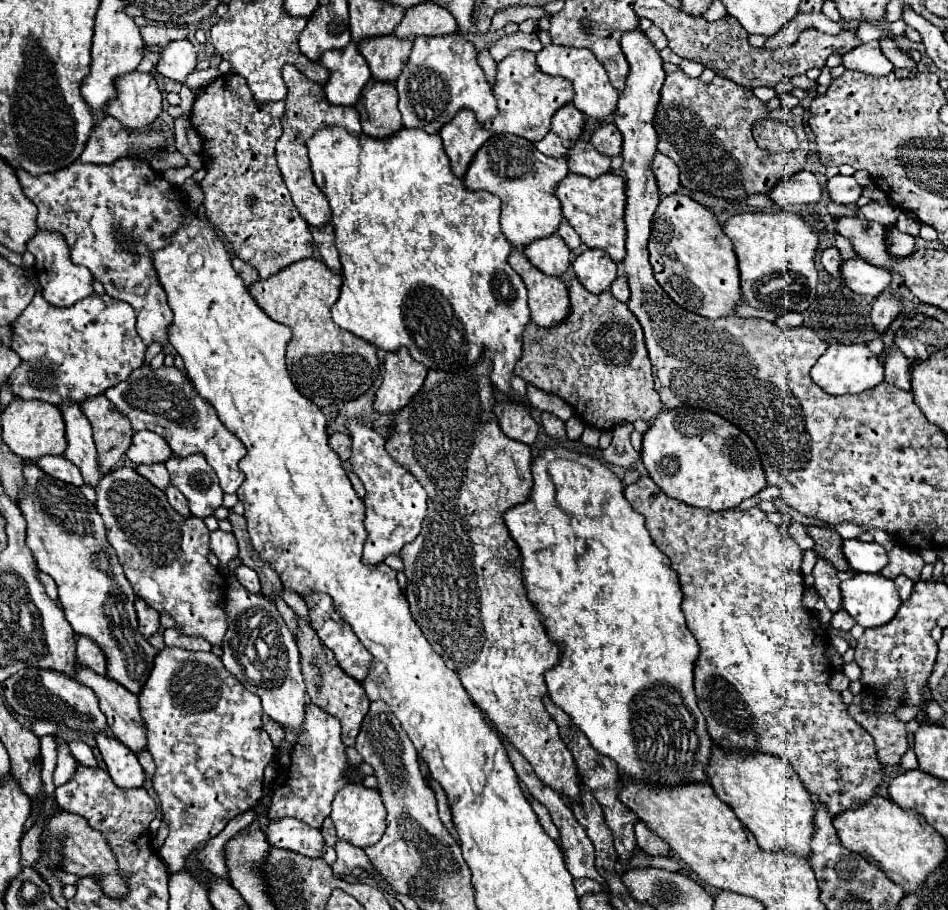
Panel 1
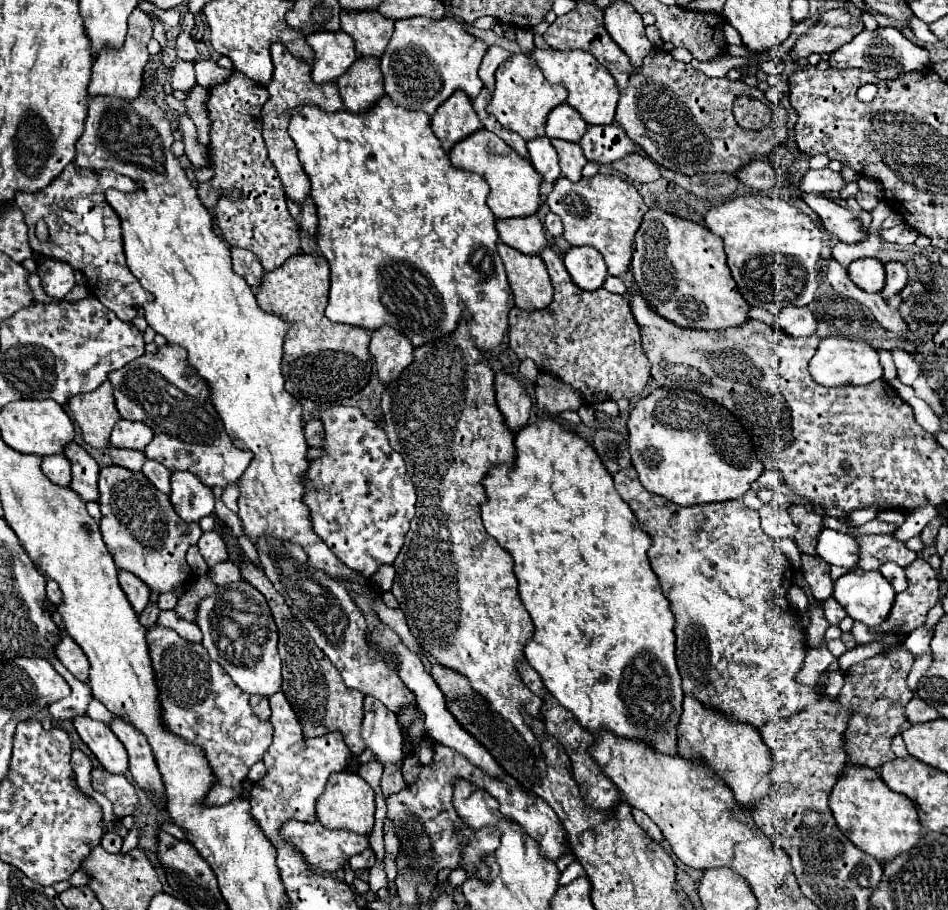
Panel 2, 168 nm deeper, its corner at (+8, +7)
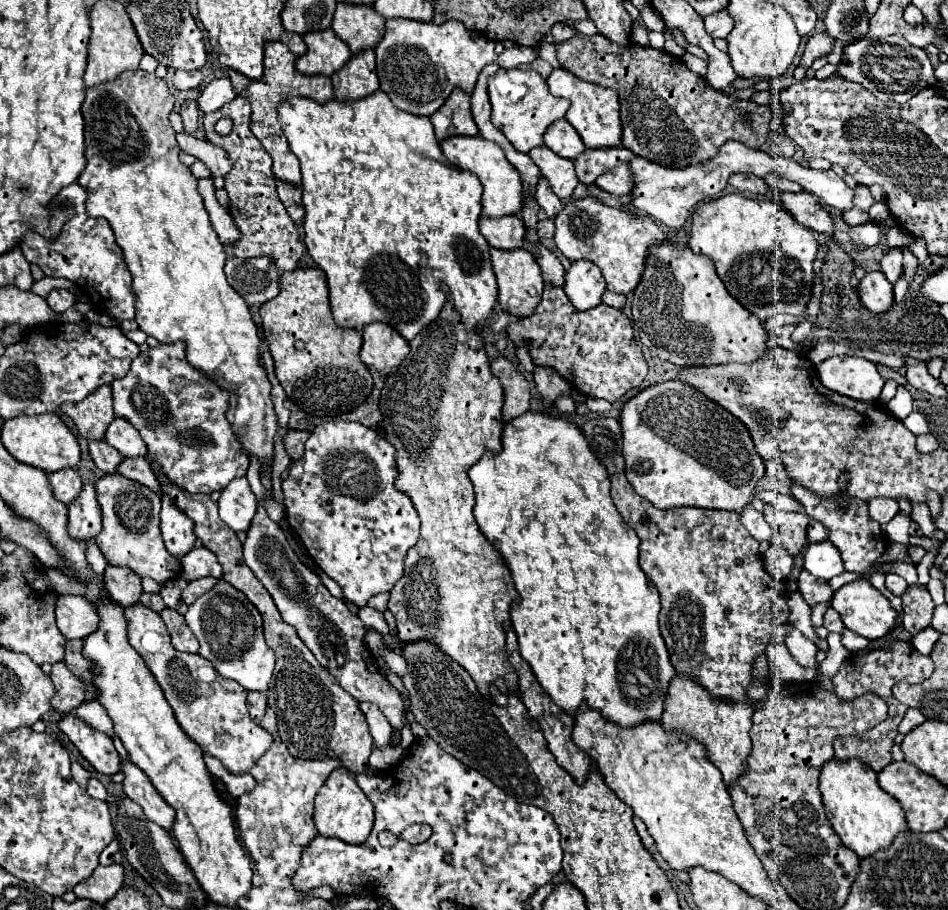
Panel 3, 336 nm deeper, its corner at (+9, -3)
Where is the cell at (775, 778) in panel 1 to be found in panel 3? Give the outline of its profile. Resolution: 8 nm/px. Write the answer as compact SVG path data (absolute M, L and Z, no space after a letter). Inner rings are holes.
M675 676L669 686L661 724L665 732L683 732L689 738L701 742L707 748L709 760L721 770L725 784L731 786L739 778L739 774L745 772L747 758L753 748L749 738L751 716L751 706L717 700L703 686L699 686L699 682L693 682L687 676Z

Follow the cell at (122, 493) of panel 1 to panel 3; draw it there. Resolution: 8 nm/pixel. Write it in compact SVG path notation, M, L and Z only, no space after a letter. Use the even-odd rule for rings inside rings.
M105 474L97 484L97 502L103 512L103 528L97 536L99 546L113 566L123 566L133 570L139 578L151 578L157 584L165 584L181 576L181 560L173 558L165 550L161 538L161 496L153 494L147 486L123 478L121 474Z

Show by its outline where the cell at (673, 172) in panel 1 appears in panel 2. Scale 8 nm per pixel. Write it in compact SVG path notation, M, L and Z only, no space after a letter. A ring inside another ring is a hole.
M638 154L626 156L618 162L614 162L612 168L618 170L620 174L624 174L626 178L630 178L632 182L656 182L660 178L658 168Z

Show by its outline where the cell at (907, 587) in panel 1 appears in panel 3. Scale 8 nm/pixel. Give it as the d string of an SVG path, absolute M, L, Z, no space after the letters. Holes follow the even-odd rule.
M887 574L885 588L887 588L891 594L901 596L901 594L905 592L905 588L907 588L907 582L905 582L901 576L897 576L897 574Z

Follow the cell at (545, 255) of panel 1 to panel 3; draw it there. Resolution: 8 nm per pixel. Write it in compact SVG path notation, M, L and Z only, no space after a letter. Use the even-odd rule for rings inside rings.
M481 216L479 228L481 234L487 238L489 246L493 248L501 248L501 250L523 248L525 224L519 216L505 216L505 218Z

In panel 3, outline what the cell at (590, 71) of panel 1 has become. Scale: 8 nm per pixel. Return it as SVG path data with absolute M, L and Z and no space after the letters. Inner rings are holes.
M555 68L547 76L547 84L553 96L567 98L571 102L565 118L579 132L587 148L605 148L605 146L621 146L621 120L619 120L619 98L611 88L603 88L599 84L589 84L565 68Z

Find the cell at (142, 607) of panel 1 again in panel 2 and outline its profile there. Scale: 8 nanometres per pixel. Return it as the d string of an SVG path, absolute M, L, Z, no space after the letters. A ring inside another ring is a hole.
M118 570L118 582L120 582L120 588L124 590L124 594L128 596L128 602L136 610L136 614L140 614L148 604L150 588L146 584L142 584L142 580L138 576L134 576L126 570Z

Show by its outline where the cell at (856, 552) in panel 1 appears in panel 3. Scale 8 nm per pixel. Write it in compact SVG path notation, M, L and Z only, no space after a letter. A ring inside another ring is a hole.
M829 540L809 544L803 558L805 558L803 568L809 570L817 578L831 580L833 576L839 576L845 572L843 562L841 562L841 554Z

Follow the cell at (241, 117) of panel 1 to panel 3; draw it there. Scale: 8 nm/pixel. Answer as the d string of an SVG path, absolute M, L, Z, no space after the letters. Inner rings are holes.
M237 96L235 100L227 102L215 112L205 114L205 134L207 140L219 148L223 148L229 154L229 160L233 164L233 170L225 176L225 190L229 194L229 214L241 232L239 240L231 246L233 254L237 258L253 258L253 256L269 256L277 270L287 272L297 268L299 258L305 252L303 242L299 240L297 228L293 220L289 218L285 206L277 198L277 186L271 172L271 156L265 152L261 142L253 136L249 130L251 124L251 106L249 100L243 96ZM221 118L233 120L233 130L227 136L221 136L215 132L215 122Z

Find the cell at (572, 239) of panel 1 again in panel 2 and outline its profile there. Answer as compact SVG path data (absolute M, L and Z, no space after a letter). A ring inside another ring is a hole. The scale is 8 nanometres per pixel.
M548 212L548 214L546 214L544 226L546 226L546 230L548 230L552 236L560 236L560 234L562 234L562 222L560 222L560 218L558 218L554 212Z

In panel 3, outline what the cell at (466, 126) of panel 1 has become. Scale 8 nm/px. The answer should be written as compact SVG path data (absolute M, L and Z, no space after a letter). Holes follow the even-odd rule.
M453 90L445 106L441 106L441 110L437 110L437 114L431 116L431 122L433 122L435 136L439 142L451 136L477 136L479 134L471 116L469 94L465 94L463 90Z

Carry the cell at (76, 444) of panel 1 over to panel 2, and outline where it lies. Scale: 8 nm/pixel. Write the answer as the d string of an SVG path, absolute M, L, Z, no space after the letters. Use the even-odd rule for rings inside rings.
M70 444L64 454L72 464L72 484L70 488L84 502L98 502L98 464L96 460L78 444Z

